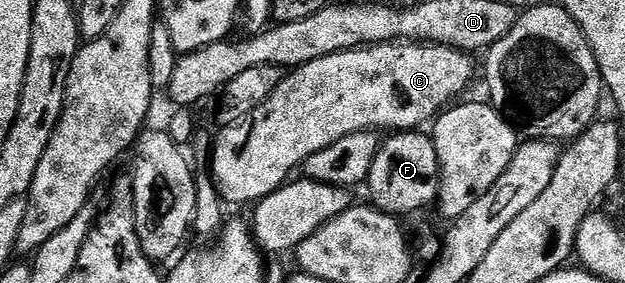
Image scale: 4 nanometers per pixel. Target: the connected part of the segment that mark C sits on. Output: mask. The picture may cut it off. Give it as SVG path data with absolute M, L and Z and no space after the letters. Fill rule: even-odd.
M387 43L384 45L368 45L360 49L345 49L332 55L324 55L324 59L312 59L312 63L304 63L298 69L287 72L283 76L282 82L272 91L272 95L260 107L253 109L246 117L227 124L226 129L214 141L214 154L210 157L209 176L212 178L215 187L218 189L218 196L222 198L227 206L247 205L253 206L259 201L263 201L272 191L276 191L281 185L287 184L290 172L294 168L301 166L316 151L324 151L324 147L332 147L336 139L342 139L349 133L368 133L371 131L407 131L417 130L427 123L433 122L443 109L451 103L457 102L463 96L462 92L470 85L470 80L474 77L474 61L469 52L460 49L451 49L448 45L431 45L429 43Z

